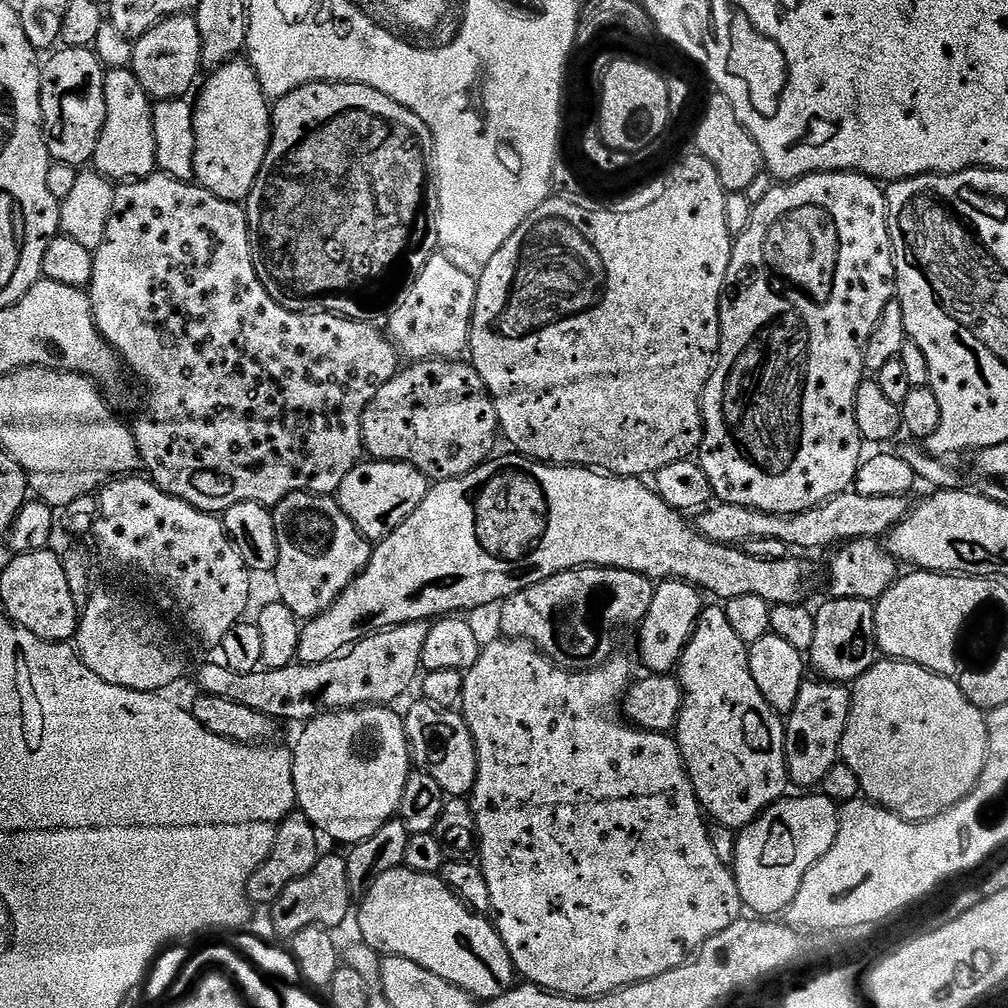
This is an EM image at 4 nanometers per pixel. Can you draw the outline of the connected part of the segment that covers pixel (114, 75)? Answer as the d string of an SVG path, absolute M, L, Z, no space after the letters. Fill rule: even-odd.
M131 67L110 68L104 73L106 122L100 131L90 164L109 182L145 180L157 171L152 105L148 92Z

